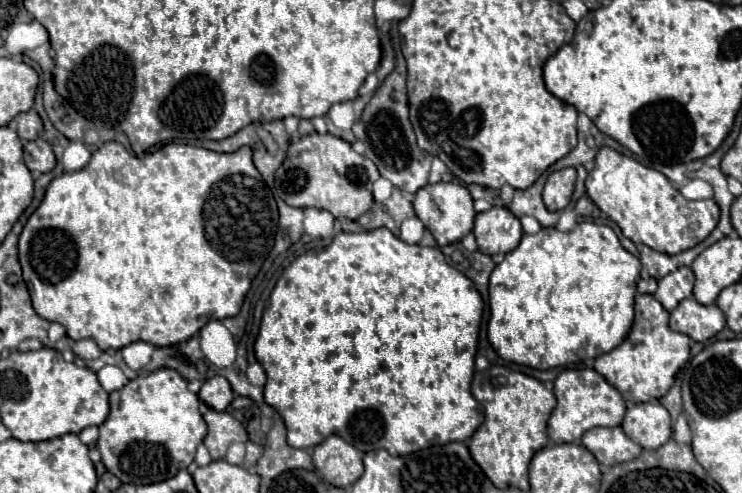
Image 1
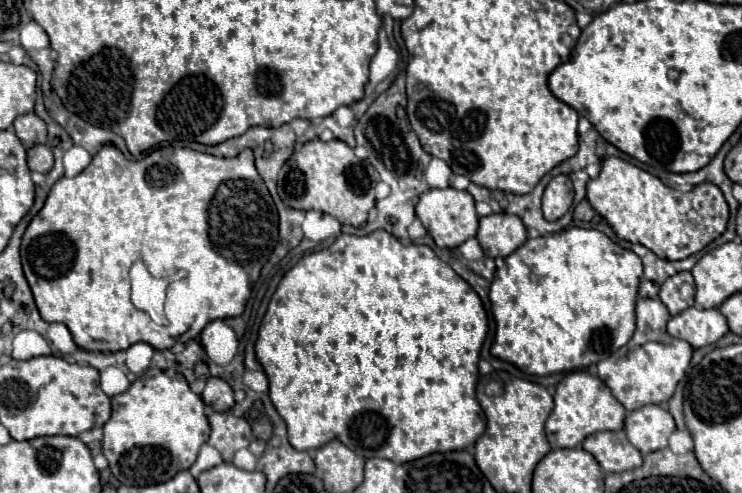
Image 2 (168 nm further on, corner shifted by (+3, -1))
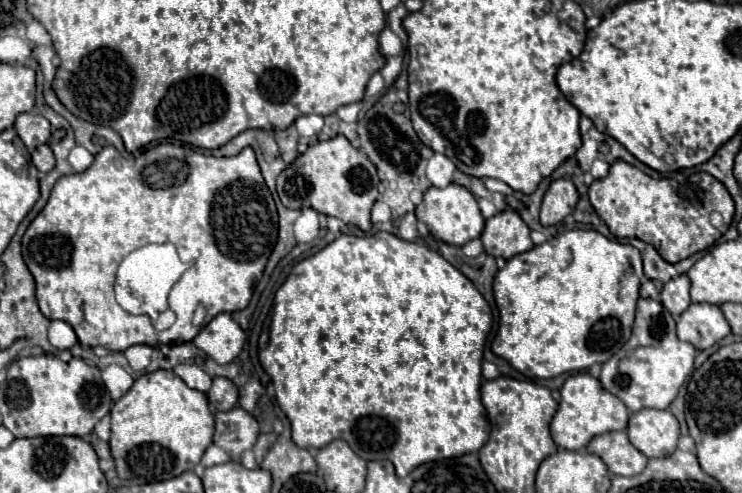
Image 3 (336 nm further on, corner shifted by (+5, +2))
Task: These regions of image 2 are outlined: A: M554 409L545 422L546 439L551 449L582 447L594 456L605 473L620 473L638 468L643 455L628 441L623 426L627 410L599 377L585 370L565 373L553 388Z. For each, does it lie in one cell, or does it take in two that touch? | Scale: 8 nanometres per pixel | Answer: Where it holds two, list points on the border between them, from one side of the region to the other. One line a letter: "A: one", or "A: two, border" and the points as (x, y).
A: two, border (622, 430), (594, 431), (581, 442), (581, 446)

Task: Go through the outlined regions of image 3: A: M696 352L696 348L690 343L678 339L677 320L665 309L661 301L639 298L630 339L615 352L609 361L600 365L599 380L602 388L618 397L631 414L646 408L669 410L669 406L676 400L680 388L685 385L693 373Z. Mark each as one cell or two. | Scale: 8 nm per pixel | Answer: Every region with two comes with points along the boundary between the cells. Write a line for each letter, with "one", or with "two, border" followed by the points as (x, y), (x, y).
A: one

